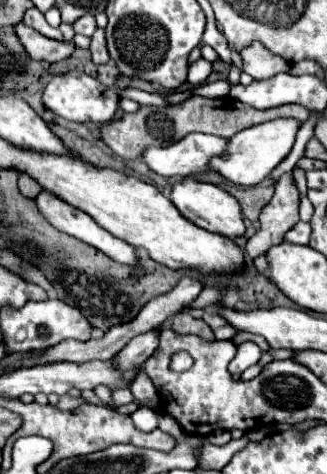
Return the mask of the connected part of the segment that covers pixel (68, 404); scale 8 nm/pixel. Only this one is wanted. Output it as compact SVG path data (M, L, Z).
M65 394L65 396L61 396L61 398L59 398L59 402L55 404L55 408L63 410L63 412L65 412L65 410L75 410L75 408L77 408L77 406L81 406L83 402L85 402L83 398L75 400L75 398L71 398L71 396L67 396L67 394Z

